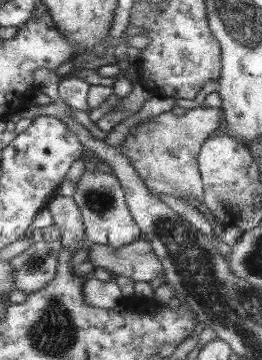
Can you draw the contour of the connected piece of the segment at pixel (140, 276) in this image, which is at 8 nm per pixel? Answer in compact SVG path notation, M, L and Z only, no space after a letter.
M136 241L120 248L91 243L89 260L96 271L109 271L115 276L125 276L135 282L148 282L163 275L159 259L149 244Z

